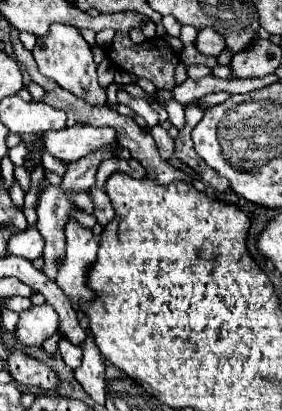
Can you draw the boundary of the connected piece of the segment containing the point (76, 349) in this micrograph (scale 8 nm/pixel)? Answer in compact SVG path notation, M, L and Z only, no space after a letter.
M61 338L57 346L59 346L59 354L61 354L61 358L63 358L63 362L65 362L67 366L71 366L73 370L75 370L77 366L81 366L81 346L69 342L67 338Z

